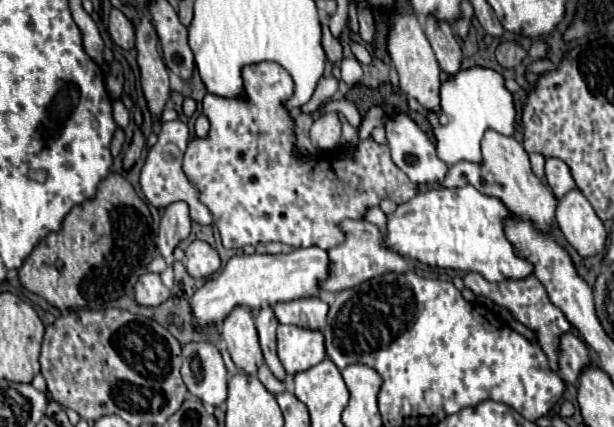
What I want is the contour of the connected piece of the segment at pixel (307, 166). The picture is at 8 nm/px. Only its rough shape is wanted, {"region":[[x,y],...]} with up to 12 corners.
{"region":[[279,63],[203,97],[183,171],[225,247],[331,249],[419,187],[371,137],[297,157]]}

